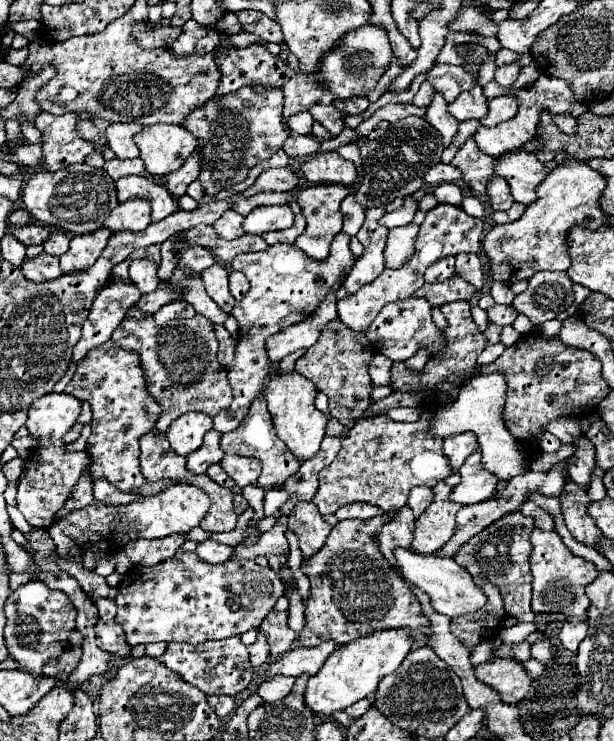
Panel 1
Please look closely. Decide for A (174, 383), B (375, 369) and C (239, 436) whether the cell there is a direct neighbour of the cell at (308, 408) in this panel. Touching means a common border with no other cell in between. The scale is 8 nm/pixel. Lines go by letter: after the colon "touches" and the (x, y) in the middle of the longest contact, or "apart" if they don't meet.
A: apart
B: apart
C: touches (276, 432)

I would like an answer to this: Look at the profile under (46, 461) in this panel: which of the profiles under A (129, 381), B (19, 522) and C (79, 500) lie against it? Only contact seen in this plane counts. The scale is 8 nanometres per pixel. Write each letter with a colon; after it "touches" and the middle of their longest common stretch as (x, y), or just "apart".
A: touches (72, 395)
B: touches (24, 517)
C: touches (70, 492)

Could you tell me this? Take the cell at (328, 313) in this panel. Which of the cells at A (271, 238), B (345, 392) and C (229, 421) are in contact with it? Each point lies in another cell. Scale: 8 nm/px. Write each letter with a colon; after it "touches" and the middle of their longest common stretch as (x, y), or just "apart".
A: apart
B: touches (320, 332)
C: touches (293, 325)

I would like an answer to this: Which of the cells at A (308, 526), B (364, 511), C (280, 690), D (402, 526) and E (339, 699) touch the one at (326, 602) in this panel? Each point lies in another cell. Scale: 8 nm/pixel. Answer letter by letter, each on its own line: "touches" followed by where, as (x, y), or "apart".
A: touches (321, 547)
B: touches (361, 519)
C: apart
D: touches (378, 542)
E: touches (408, 635)

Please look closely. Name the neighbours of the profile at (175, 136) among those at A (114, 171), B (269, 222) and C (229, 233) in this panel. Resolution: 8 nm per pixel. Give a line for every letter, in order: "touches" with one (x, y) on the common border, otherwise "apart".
A: touches (143, 163)
B: apart
C: apart

